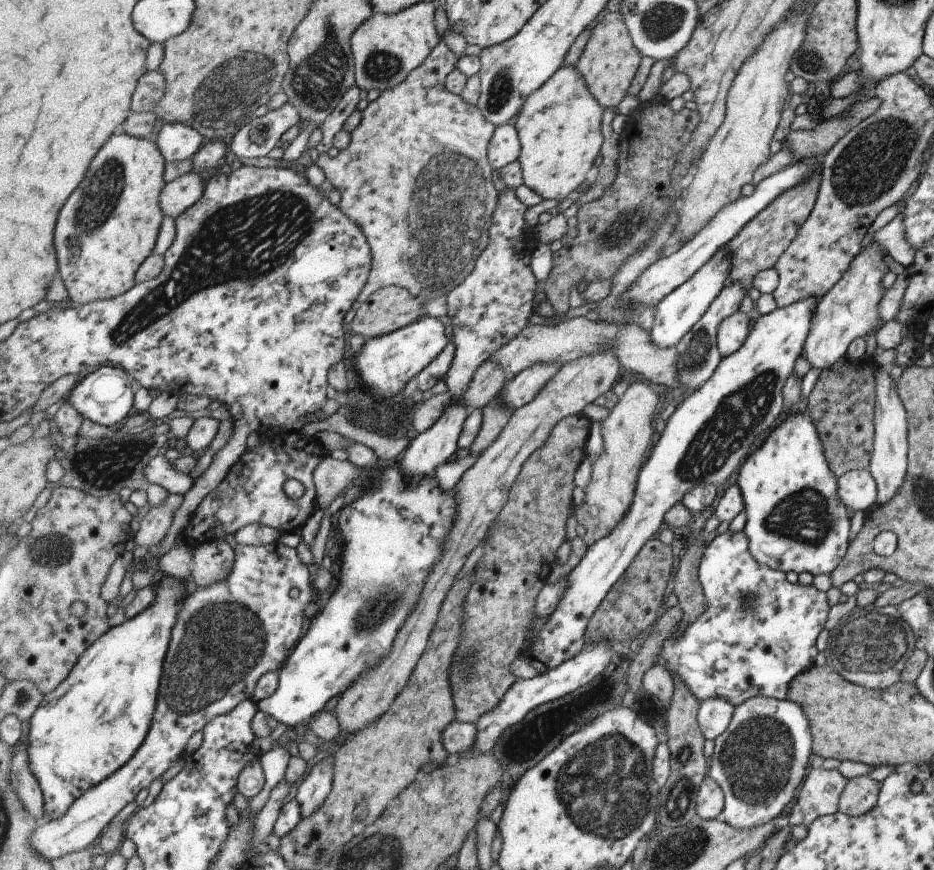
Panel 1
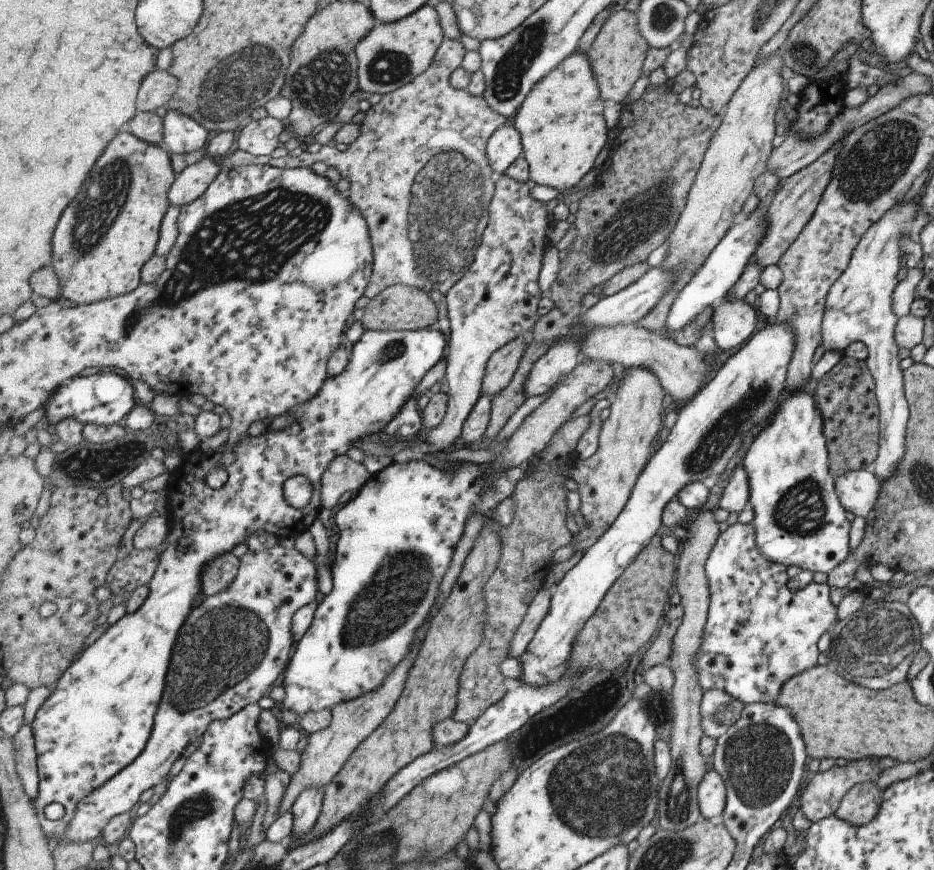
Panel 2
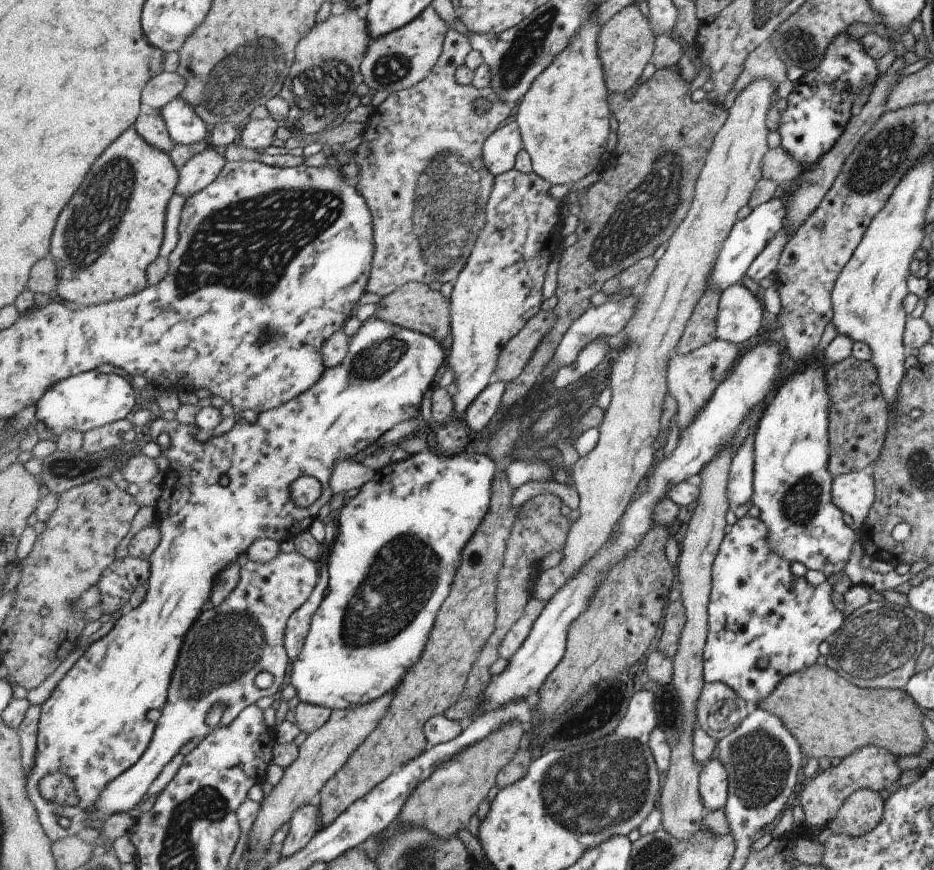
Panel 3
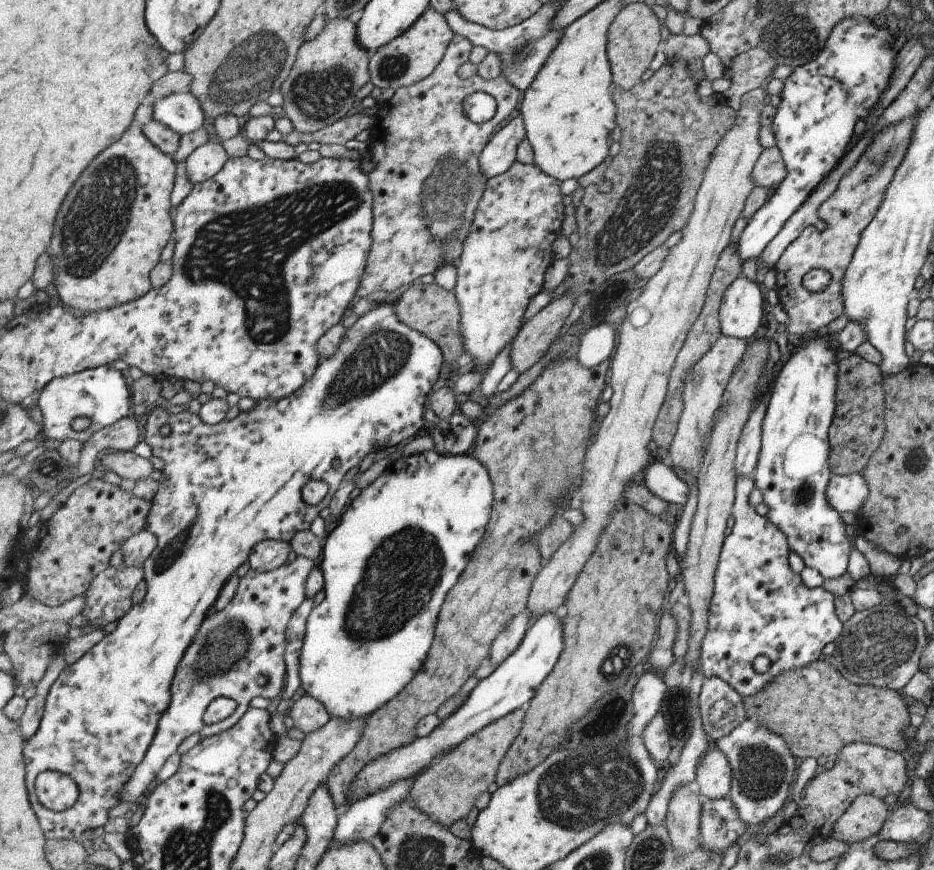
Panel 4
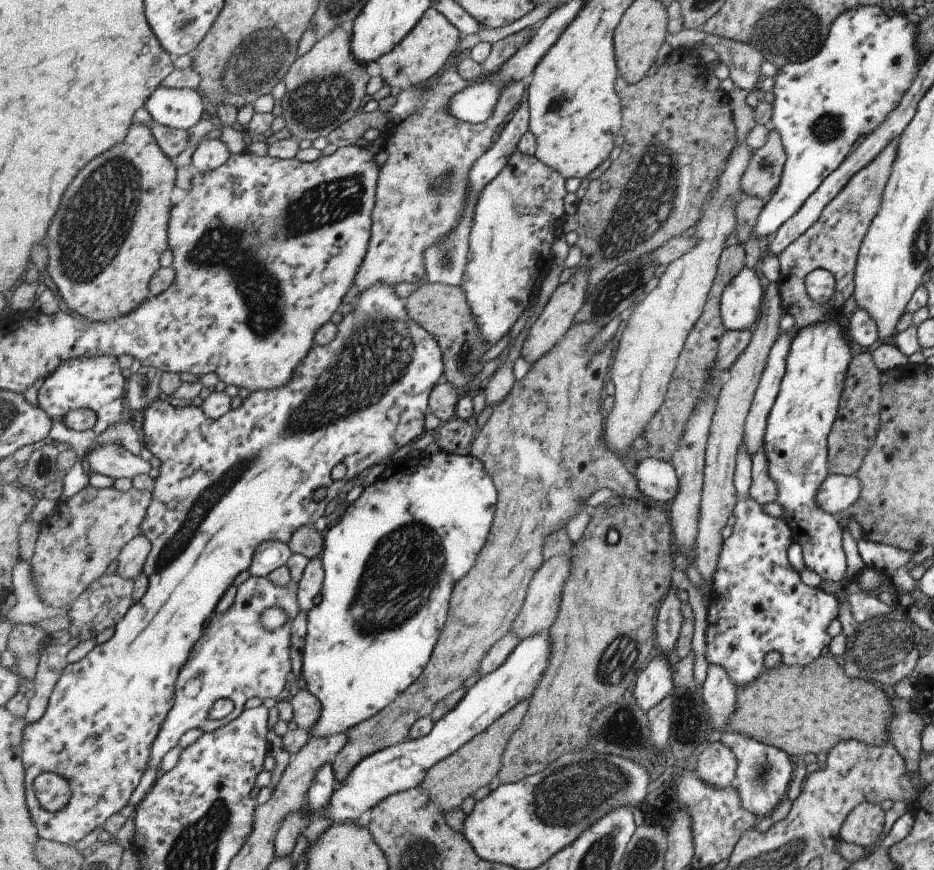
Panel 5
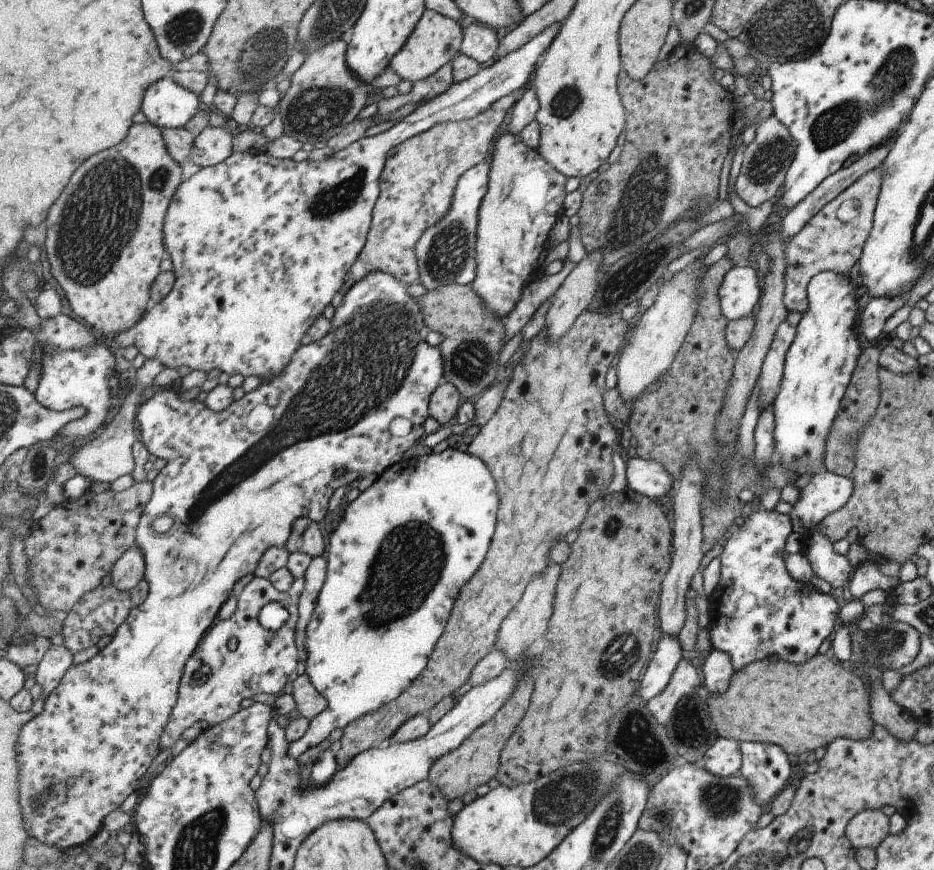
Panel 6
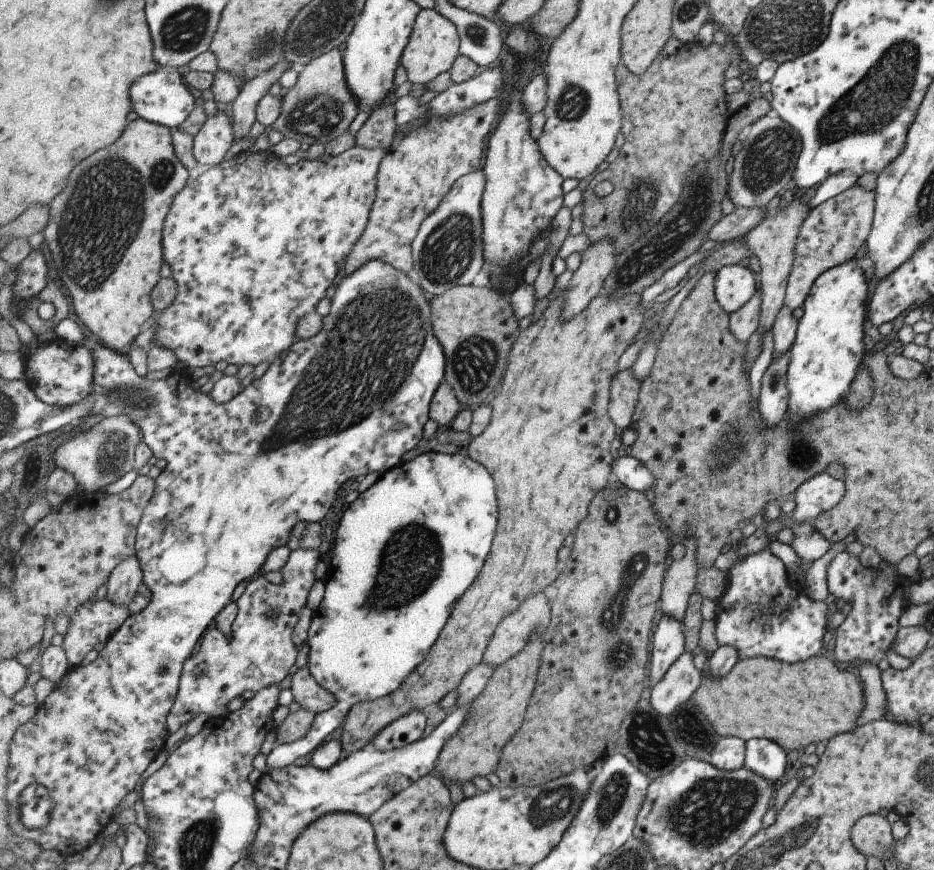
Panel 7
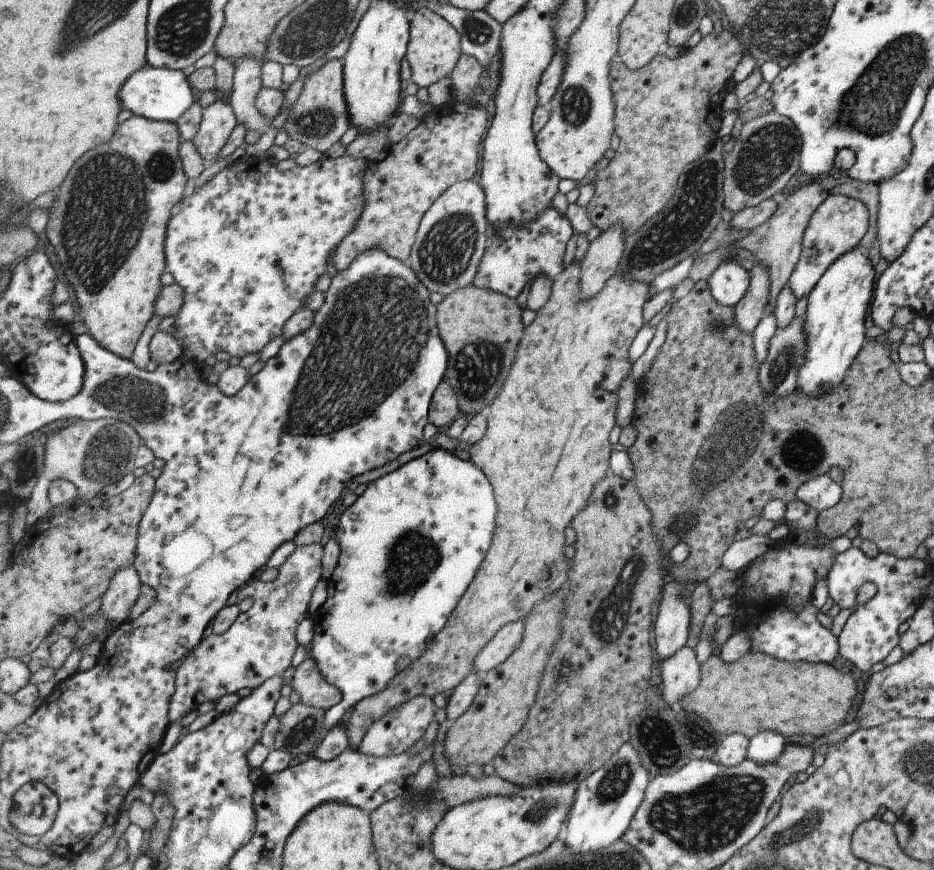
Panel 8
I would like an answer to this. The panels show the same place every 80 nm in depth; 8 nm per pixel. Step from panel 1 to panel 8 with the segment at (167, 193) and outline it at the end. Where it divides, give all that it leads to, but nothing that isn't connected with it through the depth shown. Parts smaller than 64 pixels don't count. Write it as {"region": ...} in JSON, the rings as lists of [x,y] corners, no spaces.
{"region":[[[217,100],[204,110],[202,124],[194,139],[201,158],[215,161],[219,158],[238,126],[237,116],[229,100]]]}

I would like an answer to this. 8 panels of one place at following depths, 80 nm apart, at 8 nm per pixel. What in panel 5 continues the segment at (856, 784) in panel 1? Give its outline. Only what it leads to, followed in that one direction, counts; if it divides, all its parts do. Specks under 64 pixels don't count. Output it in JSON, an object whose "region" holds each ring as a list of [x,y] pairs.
{"region":[[[862,801],[851,808],[837,832],[839,841],[867,847],[880,838],[884,812],[879,804]]]}

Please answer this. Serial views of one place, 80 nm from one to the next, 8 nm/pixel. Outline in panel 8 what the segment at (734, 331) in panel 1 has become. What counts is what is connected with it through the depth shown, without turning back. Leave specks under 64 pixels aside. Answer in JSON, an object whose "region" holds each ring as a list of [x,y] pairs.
{"region":[[[732,259],[721,262],[706,281],[712,296],[721,306],[735,307],[748,294],[749,274]]]}

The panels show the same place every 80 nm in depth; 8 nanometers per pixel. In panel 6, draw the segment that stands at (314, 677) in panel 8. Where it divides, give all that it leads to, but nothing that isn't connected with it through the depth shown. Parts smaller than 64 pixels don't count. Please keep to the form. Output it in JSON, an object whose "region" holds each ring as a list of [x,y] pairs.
{"region":[[[304,673],[303,675],[294,677],[294,687],[292,697],[296,703],[297,712],[305,718],[313,718],[327,708],[327,698],[321,696],[311,684],[311,678]]]}

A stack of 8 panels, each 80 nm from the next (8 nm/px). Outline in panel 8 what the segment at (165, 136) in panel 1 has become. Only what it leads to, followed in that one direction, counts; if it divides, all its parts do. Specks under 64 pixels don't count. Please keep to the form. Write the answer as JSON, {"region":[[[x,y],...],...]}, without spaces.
{"region":[[[148,65],[132,76],[121,88],[121,104],[125,109],[149,120],[179,122],[179,118],[195,104],[198,93],[192,89],[187,74],[180,69]]]}

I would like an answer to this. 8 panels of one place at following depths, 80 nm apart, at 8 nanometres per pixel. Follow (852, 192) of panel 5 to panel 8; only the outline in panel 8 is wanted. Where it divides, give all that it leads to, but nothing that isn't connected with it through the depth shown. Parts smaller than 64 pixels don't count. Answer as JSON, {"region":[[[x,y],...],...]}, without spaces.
{"region":[[[831,194],[821,201],[807,220],[807,226],[801,236],[799,258],[788,278],[787,286],[789,286],[789,292],[795,296],[795,300],[809,294],[824,270],[827,270],[845,252],[858,246],[859,240],[867,232],[868,224],[867,208],[863,202],[855,198],[843,194]]]}

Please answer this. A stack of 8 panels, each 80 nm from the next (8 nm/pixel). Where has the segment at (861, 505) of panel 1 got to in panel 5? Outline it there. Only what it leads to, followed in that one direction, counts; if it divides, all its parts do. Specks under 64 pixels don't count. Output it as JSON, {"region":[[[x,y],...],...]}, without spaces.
{"region":[[[828,474],[817,488],[815,502],[819,510],[835,516],[855,504],[860,492],[861,484],[855,475]]]}

